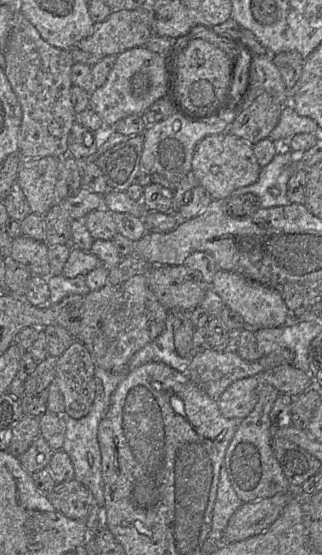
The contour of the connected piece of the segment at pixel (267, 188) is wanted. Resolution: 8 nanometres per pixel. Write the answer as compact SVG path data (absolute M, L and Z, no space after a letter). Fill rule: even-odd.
M291 151L276 153L269 164L261 168L258 180L249 186L234 190L230 198L251 193L258 197L261 208L287 206L287 183L292 175L292 161L296 154Z

